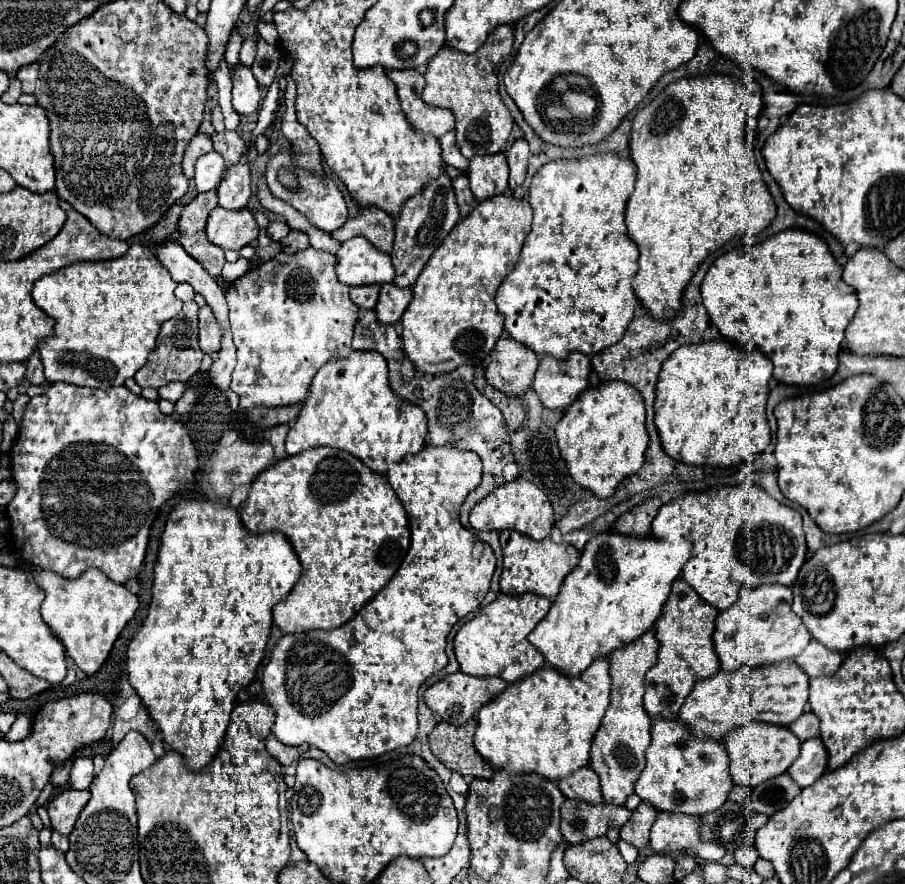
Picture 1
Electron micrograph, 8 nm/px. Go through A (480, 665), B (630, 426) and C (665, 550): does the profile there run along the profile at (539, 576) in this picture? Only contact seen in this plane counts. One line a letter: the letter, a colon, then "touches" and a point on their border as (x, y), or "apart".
A: touches (526, 593)
B: apart
C: touches (567, 575)

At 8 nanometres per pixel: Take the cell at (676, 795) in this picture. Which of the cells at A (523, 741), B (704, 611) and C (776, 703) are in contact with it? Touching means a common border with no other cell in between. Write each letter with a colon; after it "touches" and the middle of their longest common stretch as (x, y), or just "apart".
A: apart
B: touches (664, 718)
C: touches (696, 738)

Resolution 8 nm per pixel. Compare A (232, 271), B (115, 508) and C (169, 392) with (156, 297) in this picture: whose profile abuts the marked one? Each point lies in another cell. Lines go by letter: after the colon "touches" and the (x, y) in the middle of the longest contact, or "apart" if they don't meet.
A: apart
B: touches (85, 386)
C: apart

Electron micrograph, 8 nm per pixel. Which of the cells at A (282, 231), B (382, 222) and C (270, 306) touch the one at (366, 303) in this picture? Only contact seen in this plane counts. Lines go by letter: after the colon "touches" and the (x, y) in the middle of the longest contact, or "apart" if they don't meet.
A: apart
B: apart
C: touches (353, 301)

